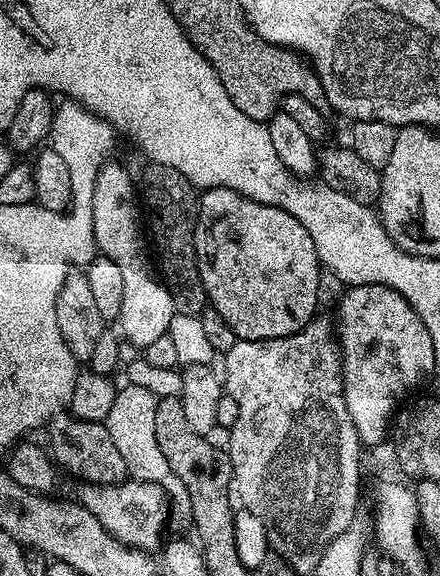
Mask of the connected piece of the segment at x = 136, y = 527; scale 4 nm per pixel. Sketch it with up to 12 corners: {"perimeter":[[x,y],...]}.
{"perimeter":[[141,480],[82,484],[77,501],[113,538],[154,552],[170,504]]}

